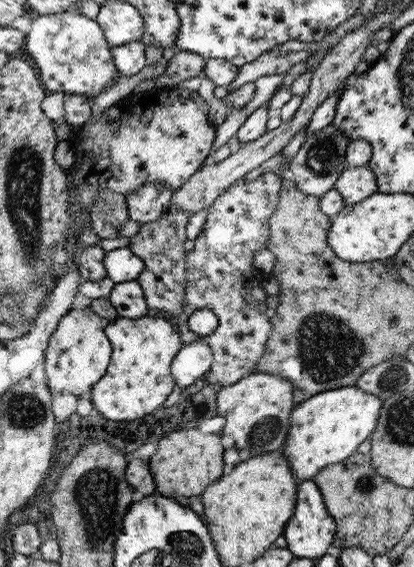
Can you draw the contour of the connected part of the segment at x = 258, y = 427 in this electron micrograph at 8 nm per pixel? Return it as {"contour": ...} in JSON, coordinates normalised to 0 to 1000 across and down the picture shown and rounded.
{"contour":[[[616,654],[563,679],[536,683],[524,700],[524,734],[543,737],[536,767],[563,771],[568,788],[582,795],[601,792],[606,804],[633,802],[686,785],[700,760],[705,725],[703,674],[669,660]]]}

